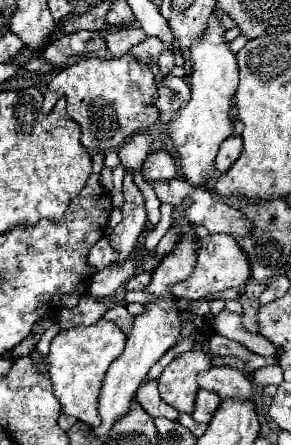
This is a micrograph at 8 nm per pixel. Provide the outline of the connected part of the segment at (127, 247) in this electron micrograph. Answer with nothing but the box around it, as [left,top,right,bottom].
[110,173,146,267]

